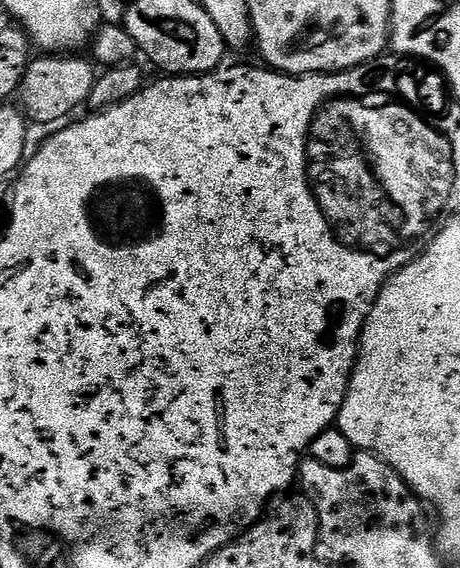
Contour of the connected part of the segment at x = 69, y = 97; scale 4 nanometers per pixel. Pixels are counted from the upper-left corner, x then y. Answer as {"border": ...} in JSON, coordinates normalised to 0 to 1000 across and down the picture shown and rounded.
{"border":[[[96,95],[89,100],[89,106],[87,100],[72,104],[61,114],[39,157],[41,181],[50,195],[87,218],[113,218],[120,211],[146,213],[154,206],[148,202],[172,183],[189,185],[191,169],[213,136],[211,121],[189,104],[183,107],[174,95]]]}

